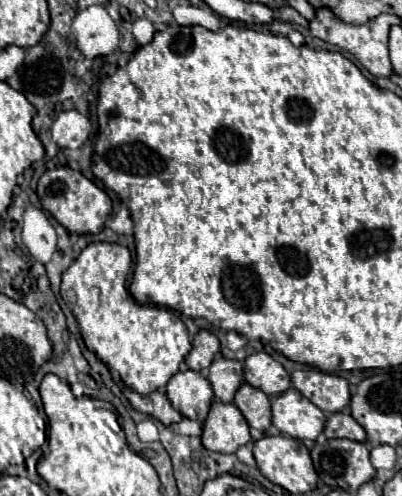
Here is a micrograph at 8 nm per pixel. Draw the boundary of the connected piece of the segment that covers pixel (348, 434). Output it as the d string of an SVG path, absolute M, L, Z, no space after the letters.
M343 411L329 415L327 425L325 425L325 435L327 435L327 439L333 439L333 437L345 437L345 439L353 439L353 441L367 439L365 429L349 413L343 413Z

